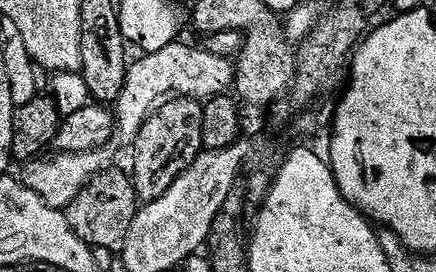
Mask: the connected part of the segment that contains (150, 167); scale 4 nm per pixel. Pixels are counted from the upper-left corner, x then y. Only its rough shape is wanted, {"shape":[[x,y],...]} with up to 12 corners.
{"shape":[[163,101],[136,139],[132,181],[164,196],[203,153],[201,101]]}

